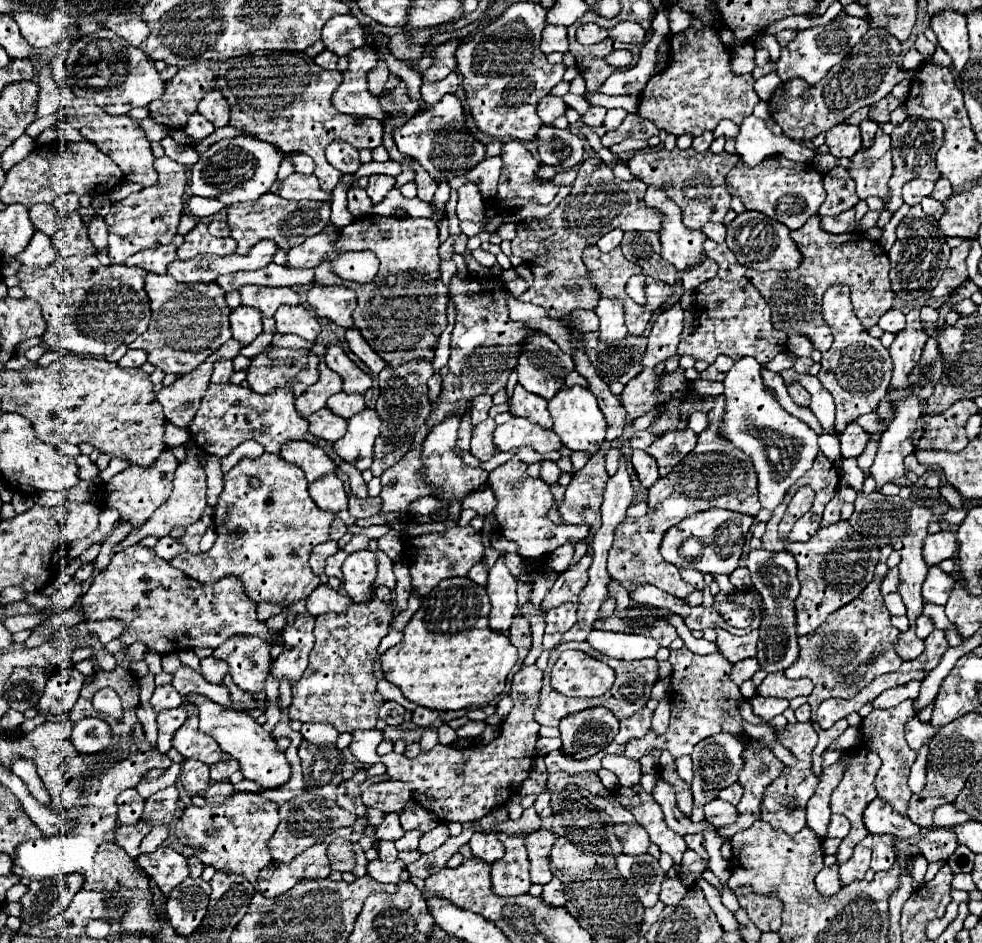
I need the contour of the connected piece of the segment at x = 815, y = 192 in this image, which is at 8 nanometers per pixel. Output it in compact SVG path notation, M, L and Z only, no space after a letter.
M770 156L756 168L738 164L738 168L728 176L728 188L732 196L740 196L744 200L748 210L758 210L786 224L790 230L798 230L810 216L818 214L818 208L826 198L822 174L812 168L814 166L810 164L792 164L792 160L786 160L784 156Z

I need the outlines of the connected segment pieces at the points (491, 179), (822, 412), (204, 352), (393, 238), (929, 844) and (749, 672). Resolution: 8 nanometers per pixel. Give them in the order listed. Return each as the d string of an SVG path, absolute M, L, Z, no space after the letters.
M492 156L492 158L484 158L478 166L474 166L470 172L458 176L458 178L450 178L448 184L450 188L460 188L464 182L476 182L482 198L488 200L494 196L496 192L496 184L500 178L500 168L502 168L502 158L500 156Z
M784 370L780 372L780 376L784 380L794 380L794 376L798 376L798 380L802 380L802 386L810 392L810 408L816 414L818 422L822 424L824 432L828 434L836 434L834 428L834 398L832 394L822 386L822 382L810 374L796 374L794 370Z
M148 274L146 276L146 292L150 298L152 308L152 320L144 334L140 334L128 348L140 348L148 352L148 362L154 364L162 372L170 372L176 376L182 376L186 372L192 372L198 368L214 350L218 350L224 342L232 338L230 332L230 308L224 300L224 290L218 284L180 284L170 274Z
M368 214L362 218L356 218L352 224L344 226L338 234L338 240L334 240L334 248L342 254L348 250L372 250L380 260L380 272L376 280L368 284L354 284L338 278L332 274L332 262L328 256L322 258L322 262L316 266L316 278L318 284L336 284L346 286L356 292L358 298L358 330L364 336L364 340L376 350L390 366L398 366L406 360L414 360L418 354L434 358L434 344L440 336L440 332L446 326L446 302L448 302L448 288L440 280L440 258L438 258L438 226L432 220L426 218L398 218L398 216L380 216Z
M942 828L928 832L918 842L918 850L926 856L928 862L938 862L938 860L950 858L950 854L956 850L956 846L958 846L958 842L956 842L954 832L942 830Z
M748 658L748 660L740 660L734 664L734 670L732 670L732 680L740 686L742 680L748 680L754 676L754 672L758 670L758 660L756 658Z

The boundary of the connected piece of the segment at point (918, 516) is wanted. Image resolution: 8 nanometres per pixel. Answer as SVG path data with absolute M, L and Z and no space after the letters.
M872 492L868 496L858 494L856 498L856 510L850 516L850 524L862 532L874 546L882 548L882 546L892 546L894 550L900 552L902 560L898 564L900 570L900 586L898 586L898 594L902 596L904 604L906 604L906 616L910 618L910 630L902 632L898 638L898 654L902 660L914 660L916 656L922 654L924 650L924 640L920 640L914 634L914 620L922 614L922 606L924 606L924 598L922 598L922 582L926 578L928 572L928 564L922 558L922 540L928 534L928 524L934 520L934 512L930 506L924 504L924 500L916 498L914 494L910 498L900 498L900 496L878 496L878 492Z

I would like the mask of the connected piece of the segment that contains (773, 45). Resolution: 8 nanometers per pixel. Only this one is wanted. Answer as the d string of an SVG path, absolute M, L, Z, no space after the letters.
M773 35L762 36L761 38L757 39L755 47L766 49L769 52L770 60L773 62L778 61L780 57L781 47L778 44L775 36Z

